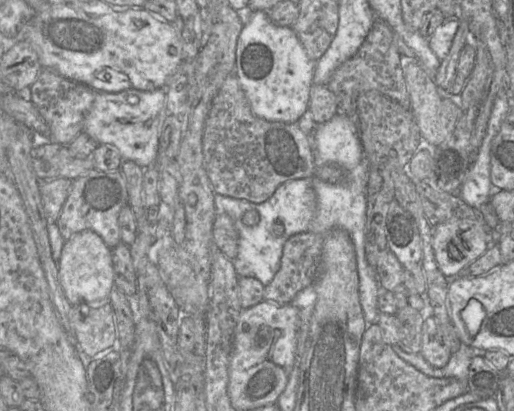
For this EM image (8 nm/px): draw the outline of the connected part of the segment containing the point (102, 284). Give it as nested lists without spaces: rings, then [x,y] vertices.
[[[84,230],[66,240],[57,269],[59,283],[71,306],[85,304],[100,307],[108,303],[110,291],[114,286],[111,249],[98,234]]]

